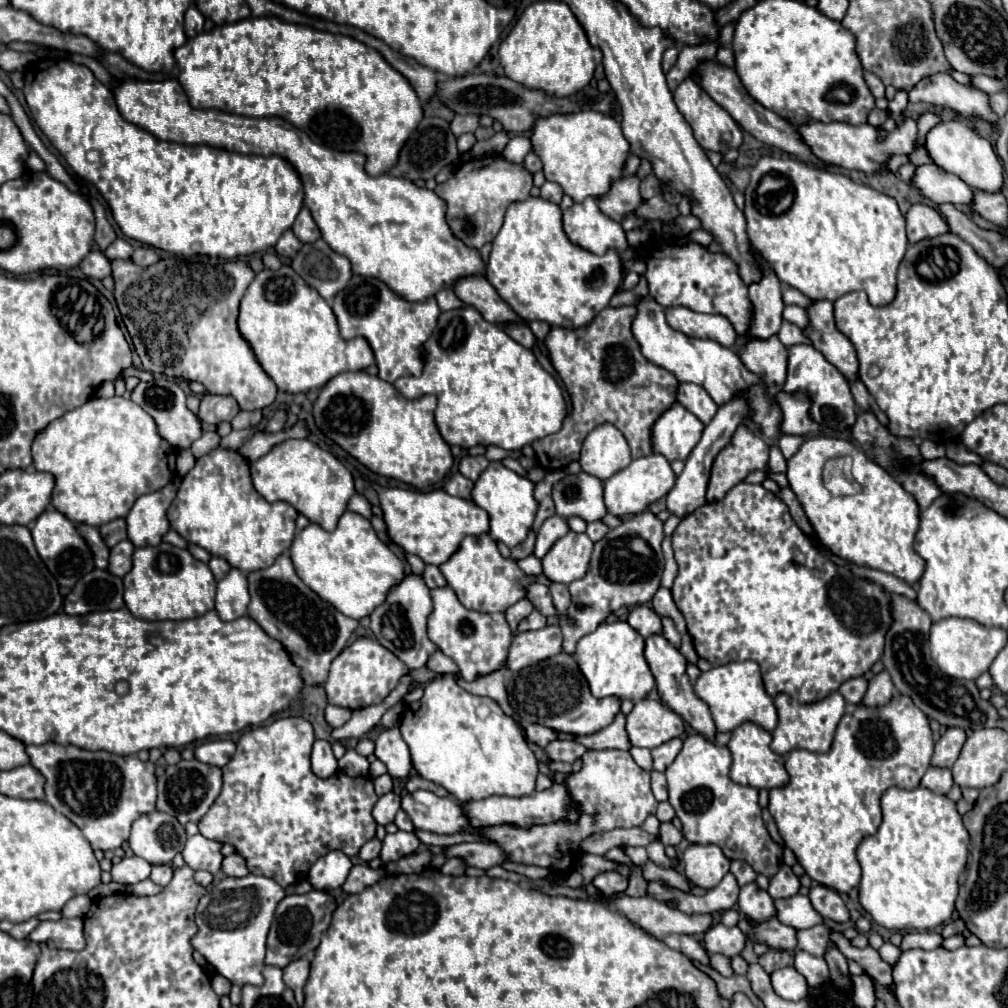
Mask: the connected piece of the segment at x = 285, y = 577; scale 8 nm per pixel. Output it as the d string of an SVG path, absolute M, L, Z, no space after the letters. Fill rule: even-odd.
M288 552L280 554L272 566L250 572L248 588L248 616L252 616L272 638L280 640L284 648L288 648L292 660L302 668L302 678L306 684L324 682L332 660L342 652L358 622L340 614L316 592L306 588L306 584L296 576Z

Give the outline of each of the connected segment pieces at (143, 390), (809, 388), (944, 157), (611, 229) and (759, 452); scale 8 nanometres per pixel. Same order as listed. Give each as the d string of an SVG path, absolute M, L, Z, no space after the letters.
M154 376L152 382L138 382L138 386L132 390L130 398L132 398L132 402L136 402L142 410L146 410L154 418L154 422L158 426L158 434L164 440L168 440L172 446L190 448L190 444L200 438L200 434L202 434L200 420L196 418L196 414L192 414L186 408L186 394L176 382L170 382L162 376Z
M794 344L788 350L788 376L784 382L784 392L796 392L804 390L812 398L812 414L814 420L826 428L832 430L844 430L850 428L856 420L856 402L852 398L848 380L842 376L842 372L830 364L816 348L810 344Z
M950 120L950 122L940 122L936 124L928 134L926 134L926 150L930 158L934 160L936 166L942 170L956 174L962 182L966 182L972 188L986 190L986 192L998 192L1002 188L1002 164L998 156L992 150L992 144L978 136L972 128L968 128L960 120Z
M586 198L564 210L562 222L568 240L592 254L604 254L608 248L616 248L618 252L628 248L622 226L604 216L594 198Z
M740 424L732 436L732 442L726 444L714 458L706 500L722 500L732 486L746 478L746 474L762 470L768 464L768 450L770 446L762 436L748 432L748 428Z

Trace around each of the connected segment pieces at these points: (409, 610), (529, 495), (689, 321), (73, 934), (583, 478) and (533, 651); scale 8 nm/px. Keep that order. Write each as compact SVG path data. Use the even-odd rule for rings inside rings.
M406 574L398 584L394 584L384 600L372 616L370 616L370 630L374 632L376 640L396 654L410 670L422 668L428 656L436 650L436 646L426 636L426 618L432 612L430 588L424 584L424 578L418 574Z
M490 462L490 466L474 482L472 500L482 510L488 512L488 518L490 518L488 536L494 542L504 542L508 548L514 548L516 544L524 542L538 510L538 504L534 500L534 482L508 470L502 462Z
M674 306L674 308L666 308L666 320L674 330L686 336L708 338L726 348L732 348L736 340L736 332L732 324L720 314L698 314L692 312L690 308Z
M60 918L56 922L40 922L32 934L32 942L44 942L60 950L82 950L86 940L82 934L82 918Z
M586 472L568 474L564 480L554 484L552 498L556 504L556 514L562 518L580 516L586 522L594 522L606 514L602 482Z
M546 626L542 630L522 632L510 644L508 666L512 672L518 672L520 668L538 664L540 660L546 660L560 652L562 652L560 626Z

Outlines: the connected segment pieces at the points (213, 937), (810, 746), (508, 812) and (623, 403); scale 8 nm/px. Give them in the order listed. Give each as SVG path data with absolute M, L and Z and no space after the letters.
M248 874L244 878L222 878L212 886L210 892L200 898L200 904L196 908L198 932L192 938L192 946L216 968L220 976L224 976L232 984L264 984L262 968L266 934L284 896L286 890L266 876Z
M832 692L820 702L814 704L796 704L788 694L778 694L774 698L774 706L778 710L778 726L772 730L772 750L776 754L788 754L794 748L804 748L810 752L828 752L836 724L844 716L846 702L840 696L840 692Z
M554 784L548 790L542 790L542 792L536 792L534 796L524 796L524 798L490 796L490 798L478 800L478 802L464 802L462 808L464 808L470 824L476 828L484 828L484 826L492 826L492 824L516 824L516 826L528 828L528 824L550 824L556 820L576 820L576 810L574 810L574 804L572 804L564 784Z
M608 306L588 328L552 328L544 338L546 350L550 344L550 362L572 400L572 412L568 418L564 418L560 432L532 442L538 464L544 470L564 470L570 462L578 460L584 438L604 422L610 422L624 432L632 448L632 458L648 456L652 452L652 420L656 420L656 416L660 416L668 404L676 402L678 380L672 372L650 364L642 356L640 344L632 336L632 322L636 314L636 306Z

